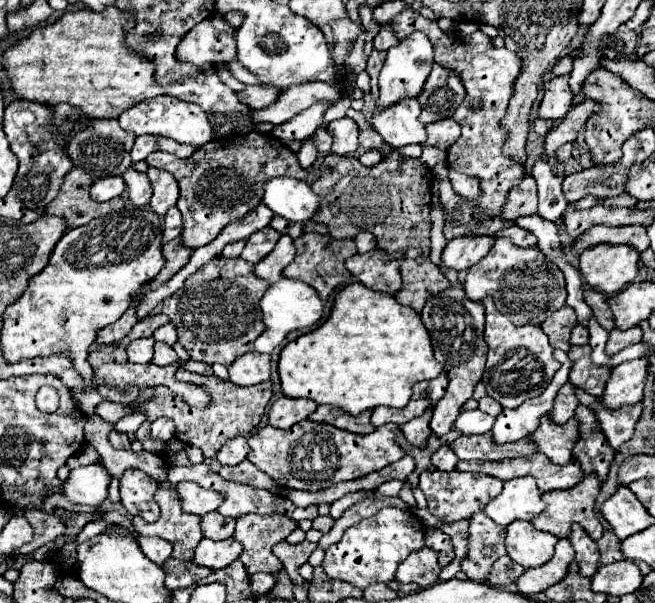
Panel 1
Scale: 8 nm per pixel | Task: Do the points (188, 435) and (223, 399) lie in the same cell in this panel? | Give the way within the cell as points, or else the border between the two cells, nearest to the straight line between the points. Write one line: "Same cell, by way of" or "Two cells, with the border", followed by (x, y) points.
Same cell, by way of (209, 421)

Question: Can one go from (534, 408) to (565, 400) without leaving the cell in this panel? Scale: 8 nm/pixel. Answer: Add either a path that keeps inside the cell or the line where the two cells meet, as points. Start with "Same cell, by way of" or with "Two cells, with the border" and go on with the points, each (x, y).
Two cells, with the border (548, 415), (548, 412), (552, 409), (554, 398), (556, 397), (558, 390), (560, 390), (560, 388), (564, 384), (566, 384), (566, 382), (569, 381)

